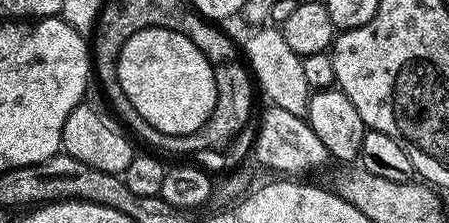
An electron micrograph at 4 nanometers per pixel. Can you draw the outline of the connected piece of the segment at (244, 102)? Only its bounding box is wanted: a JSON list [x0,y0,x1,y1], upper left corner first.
[125,60,256,157]

